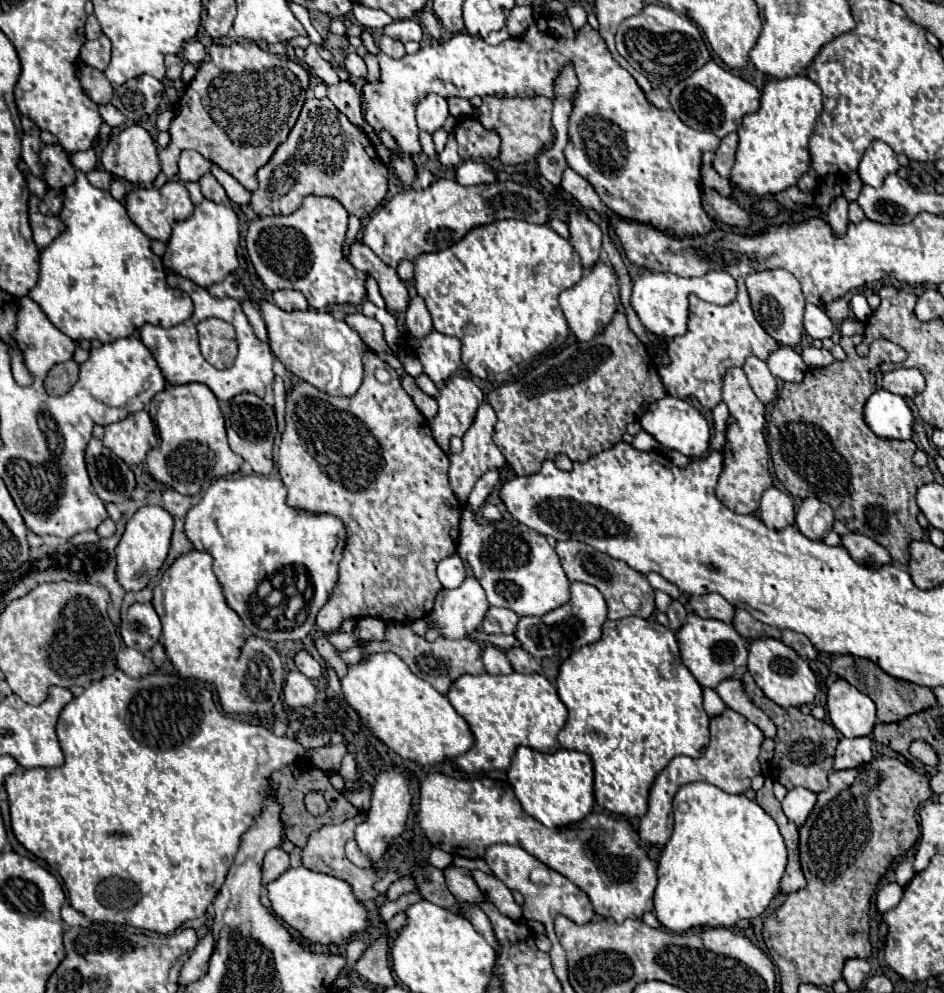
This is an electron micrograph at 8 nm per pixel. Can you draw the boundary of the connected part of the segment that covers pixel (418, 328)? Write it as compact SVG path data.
M416 294L410 300L410 306L406 310L406 328L410 332L410 336L426 336L432 330L432 320L428 314L428 308L424 306L424 300Z

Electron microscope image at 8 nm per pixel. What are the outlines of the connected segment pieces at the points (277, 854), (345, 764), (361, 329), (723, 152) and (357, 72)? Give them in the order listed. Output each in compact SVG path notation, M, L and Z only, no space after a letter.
M280 846L268 850L266 858L264 858L264 866L262 866L262 882L268 884L270 880L276 880L282 872L286 872L290 868L290 856L286 850L282 850Z
M348 752L340 764L340 770L338 774L344 778L344 780L358 780L358 762L356 762L356 754L354 752Z
M348 314L344 320L360 334L360 338L362 338L372 350L382 348L386 354L392 354L392 356L394 356L394 352L390 350L388 342L384 340L384 330L382 330L382 324L380 324L378 320L366 318L364 314Z
M732 132L728 136L722 138L718 150L716 150L716 158L712 162L712 166L716 168L716 172L720 176L730 176L732 164L734 164L734 154L736 154L736 146L738 146L738 134Z
M348 54L346 60L344 60L344 66L346 66L346 70L350 72L350 76L354 80L364 80L364 76L366 76L366 64L364 64L364 60L358 54Z

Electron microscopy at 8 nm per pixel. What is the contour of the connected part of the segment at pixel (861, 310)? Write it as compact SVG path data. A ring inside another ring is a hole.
M861 293L853 295L850 301L850 306L855 317L862 322L865 322L872 313L866 297Z

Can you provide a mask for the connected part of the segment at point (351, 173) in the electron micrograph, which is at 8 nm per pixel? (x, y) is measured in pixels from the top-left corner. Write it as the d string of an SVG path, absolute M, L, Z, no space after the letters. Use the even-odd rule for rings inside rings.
M306 100L296 126L292 128L290 136L286 142L282 142L268 164L264 164L258 170L258 190L252 192L252 210L258 216L280 216L280 214L292 214L294 210L300 208L302 198L308 194L318 194L318 196L334 196L342 202L342 206L348 210L348 214L354 214L358 218L364 218L374 212L374 208L380 206L380 202L386 198L388 192L388 176L390 170L388 166L378 158L374 144L368 140L368 136L350 124L350 120L328 100Z

